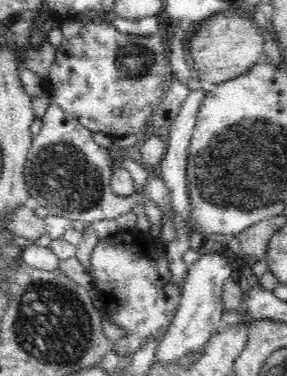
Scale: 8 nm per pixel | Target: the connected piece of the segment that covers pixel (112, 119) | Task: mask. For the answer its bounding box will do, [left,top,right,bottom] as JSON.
[46,20,172,138]

